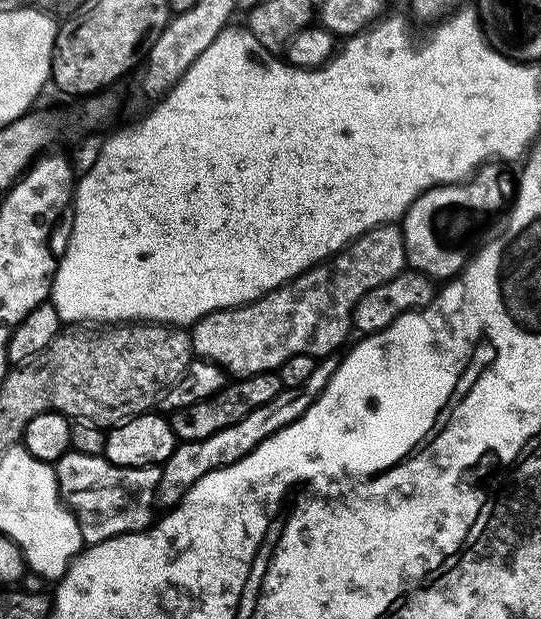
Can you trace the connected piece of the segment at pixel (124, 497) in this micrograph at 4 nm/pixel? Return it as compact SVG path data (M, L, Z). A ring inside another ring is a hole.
M68 450L60 460L54 461L53 467L63 502L74 512L79 522L79 533L83 535L84 545L99 544L114 536L123 536L126 532L141 532L151 527L151 507L156 507L159 490L158 467L122 468L110 464L103 456L90 456L74 450Z

